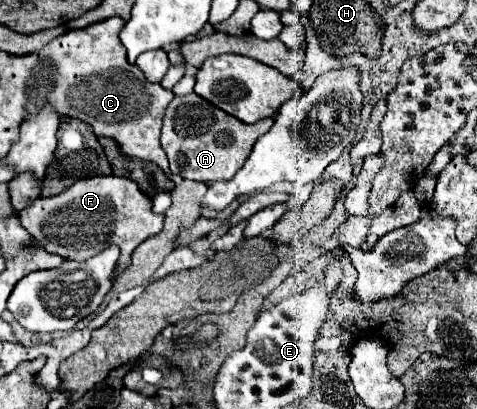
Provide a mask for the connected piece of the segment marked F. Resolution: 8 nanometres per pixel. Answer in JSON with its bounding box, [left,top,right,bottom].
[20,176,164,274]

